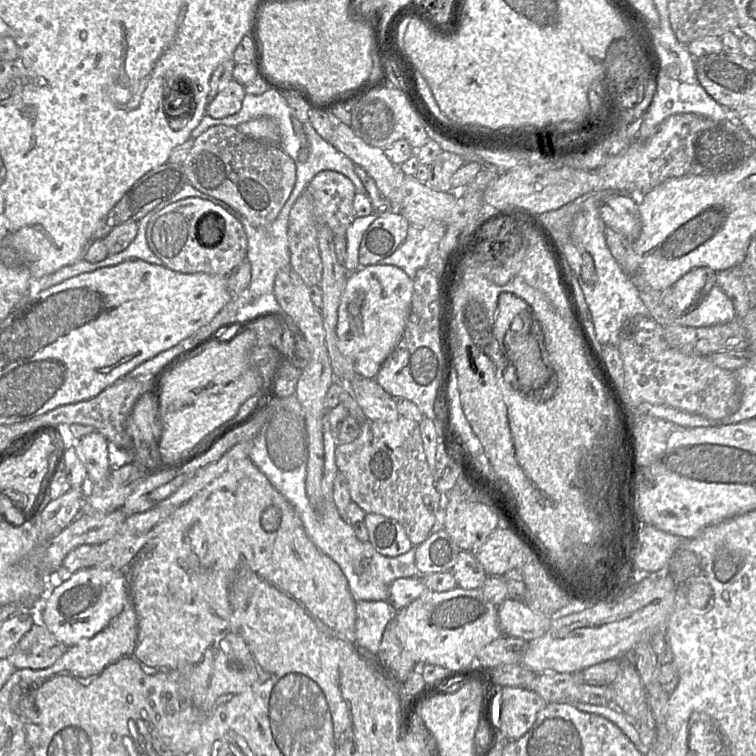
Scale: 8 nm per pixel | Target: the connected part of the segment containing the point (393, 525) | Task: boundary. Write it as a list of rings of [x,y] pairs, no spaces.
[[[368,513],[363,522],[368,530],[369,542],[378,553],[397,557],[413,548],[403,526],[395,519]]]

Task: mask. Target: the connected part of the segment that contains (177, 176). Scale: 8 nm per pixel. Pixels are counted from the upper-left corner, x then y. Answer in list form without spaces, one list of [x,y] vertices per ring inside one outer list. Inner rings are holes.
[[[168,161],[163,165],[152,169],[141,177],[100,221],[97,229],[93,233],[93,240],[103,240],[114,227],[120,224],[129,221],[138,222],[157,205],[180,192],[188,182],[183,164]]]

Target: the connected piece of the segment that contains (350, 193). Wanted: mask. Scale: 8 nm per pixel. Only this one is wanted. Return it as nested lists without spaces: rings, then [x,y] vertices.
[[[324,170],[315,175],[294,203],[288,221],[290,265],[308,287],[320,285],[323,275],[323,264],[318,246],[319,226],[327,224],[334,236],[345,236],[355,218],[353,209],[355,195],[355,186],[350,179],[336,171]]]

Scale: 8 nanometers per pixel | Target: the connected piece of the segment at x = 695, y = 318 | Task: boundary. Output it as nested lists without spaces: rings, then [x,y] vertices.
[[[715,285],[705,298],[690,312],[676,317],[676,324],[687,327],[709,327],[736,319],[733,302]]]

